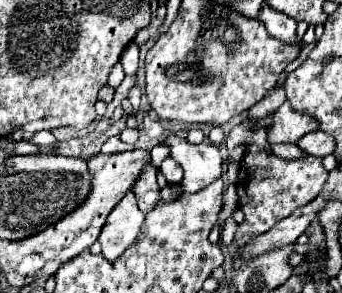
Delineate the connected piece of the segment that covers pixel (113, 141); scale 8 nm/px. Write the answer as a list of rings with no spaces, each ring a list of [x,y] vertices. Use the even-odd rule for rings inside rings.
[[[110,137],[110,139],[102,145],[102,153],[106,153],[106,155],[110,155],[110,153],[130,151],[130,149],[134,149],[134,145],[126,145],[126,143],[122,143],[118,137]]]

